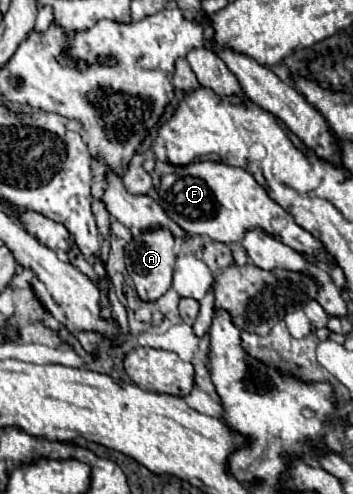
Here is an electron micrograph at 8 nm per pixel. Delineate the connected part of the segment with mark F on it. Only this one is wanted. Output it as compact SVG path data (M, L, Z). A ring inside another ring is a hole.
M197 162L189 166L177 166L173 174L161 178L159 186L159 204L165 214L179 224L187 234L197 234L211 238L213 242L239 242L243 232L253 228L263 228L267 234L277 236L283 244L291 246L297 252L307 252L317 256L329 266L323 246L307 230L297 226L293 216L283 210L275 200L269 198L267 190L257 184L253 174L237 166L217 164L217 162ZM283 218L281 228L273 228L273 220Z

